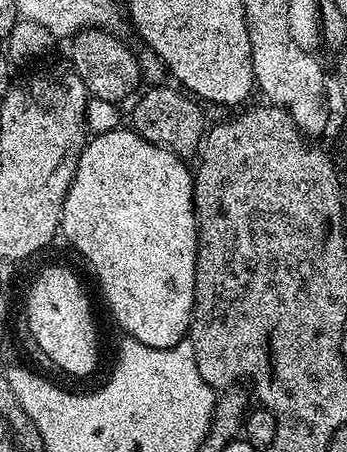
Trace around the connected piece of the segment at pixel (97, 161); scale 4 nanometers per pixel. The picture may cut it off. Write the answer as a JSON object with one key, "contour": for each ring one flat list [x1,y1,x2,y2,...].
{"contour":[[119,127,91,136,87,140,84,151,80,155,80,163,76,167,76,175,70,184,68,195,64,199,62,208,61,236,67,237,80,252,86,256,88,264,94,268,98,281,102,284,102,293,118,320,118,325,125,336,134,337,140,343,157,349,173,349,190,332,190,316,194,306,194,284,196,283,196,255,198,254,198,214,194,208,194,178,191,170,186,170,187,162,177,153,169,153,167,149,156,147,148,143,133,128]]}

